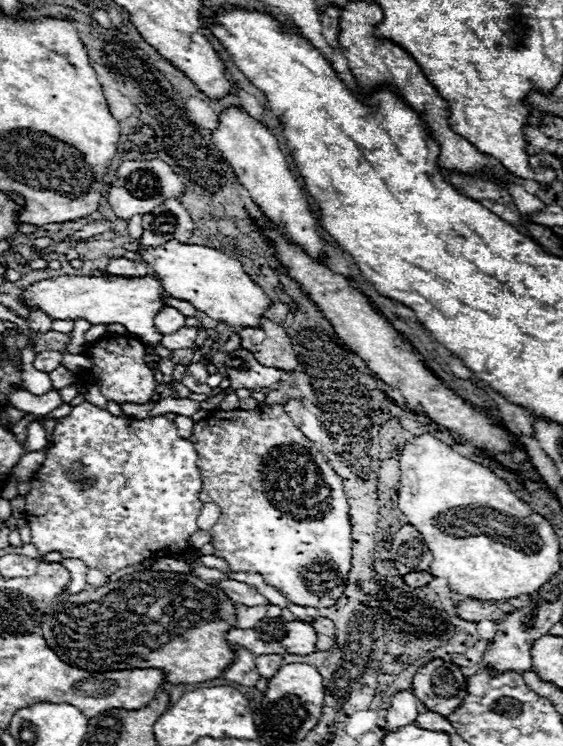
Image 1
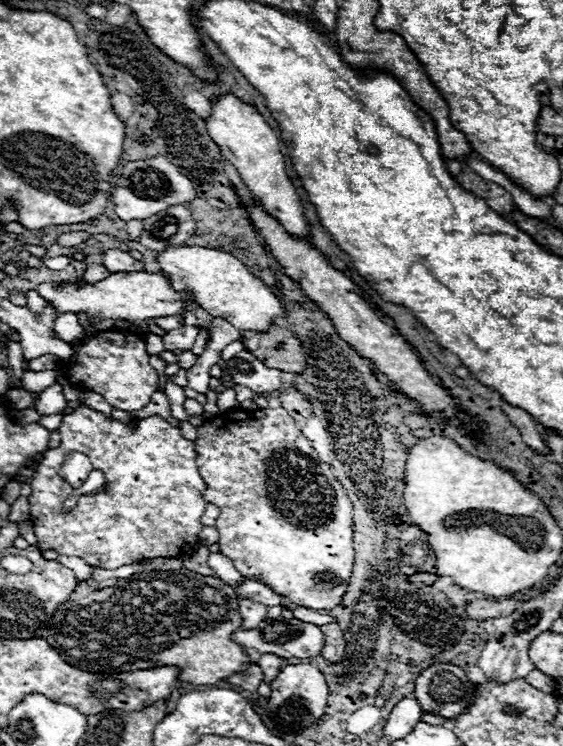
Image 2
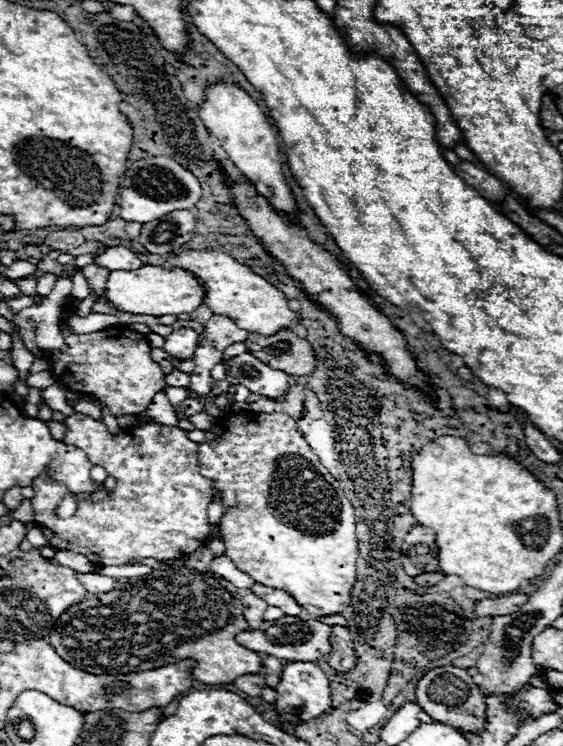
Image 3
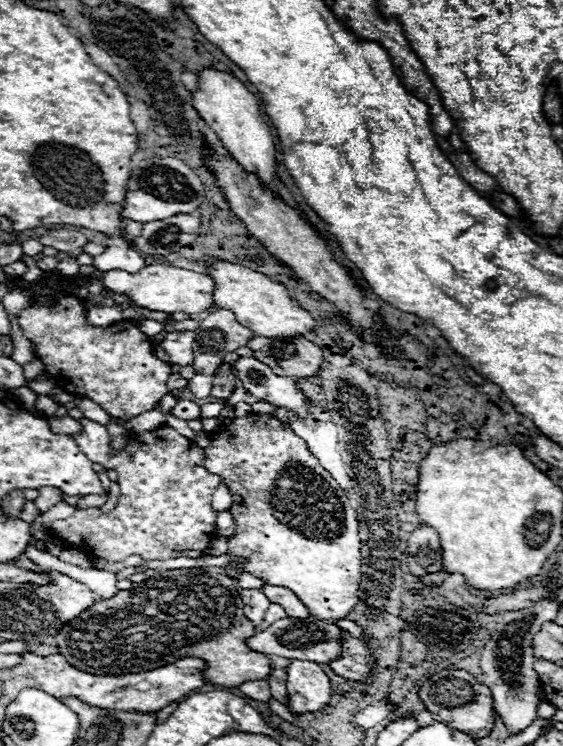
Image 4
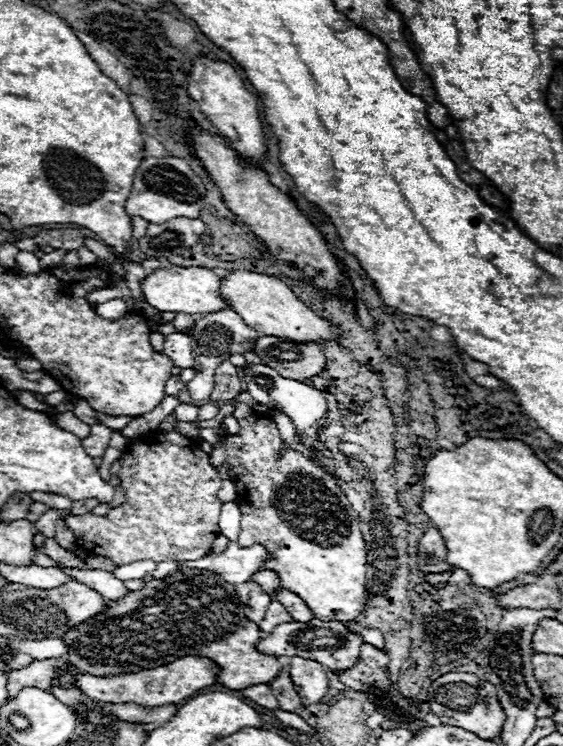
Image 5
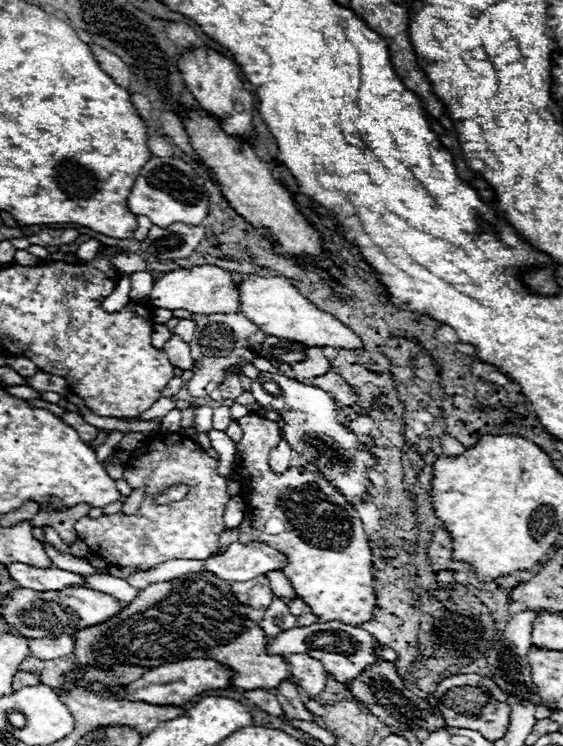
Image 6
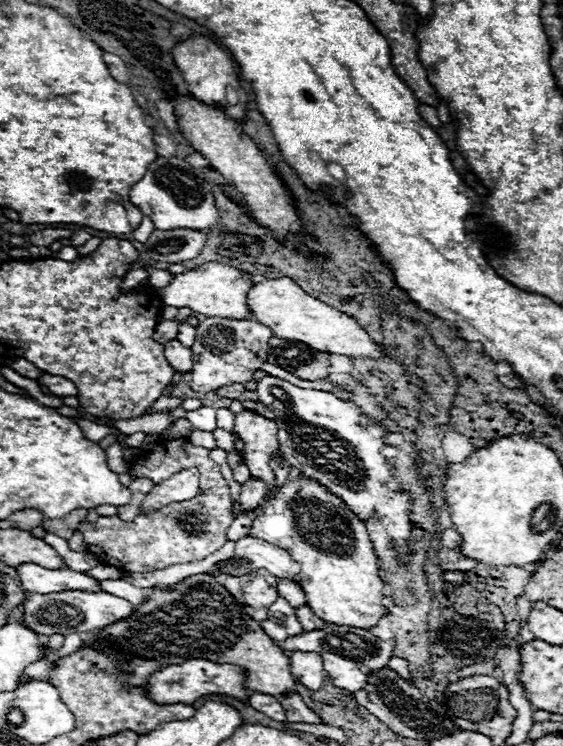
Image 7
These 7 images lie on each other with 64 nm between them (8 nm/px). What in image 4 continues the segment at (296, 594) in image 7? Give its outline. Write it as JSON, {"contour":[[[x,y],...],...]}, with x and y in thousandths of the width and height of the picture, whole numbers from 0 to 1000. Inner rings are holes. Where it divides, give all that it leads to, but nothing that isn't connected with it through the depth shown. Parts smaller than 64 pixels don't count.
{"contour":[[[437,767],[437,769],[426,769],[419,777],[423,777],[423,786],[426,786],[426,788],[465,788],[465,786],[469,786],[465,777],[458,777],[455,772],[448,772],[448,769],[440,769],[440,767]]]}

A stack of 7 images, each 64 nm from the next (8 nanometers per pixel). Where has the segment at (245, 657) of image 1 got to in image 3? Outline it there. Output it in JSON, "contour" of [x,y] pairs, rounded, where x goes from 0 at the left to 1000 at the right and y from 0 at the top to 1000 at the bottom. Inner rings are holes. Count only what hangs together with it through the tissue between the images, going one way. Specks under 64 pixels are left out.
{"contour":[[[462,901],[462,903],[437,903],[437,906],[426,906],[426,909],[419,909],[416,912],[416,920],[419,922],[426,922],[430,928],[437,928],[440,933],[462,933],[462,925],[465,925],[465,920],[469,920],[472,914],[469,914],[469,903]]]}

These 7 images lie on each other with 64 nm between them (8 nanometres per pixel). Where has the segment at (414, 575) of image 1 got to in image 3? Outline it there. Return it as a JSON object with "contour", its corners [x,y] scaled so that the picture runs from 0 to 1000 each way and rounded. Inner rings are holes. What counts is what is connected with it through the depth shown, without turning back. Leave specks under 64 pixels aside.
{"contour":[[[753,767],[753,769],[735,772],[735,780],[739,780],[742,786],[771,786],[771,783],[778,783],[785,775],[789,775],[789,772],[785,772],[782,767]]]}

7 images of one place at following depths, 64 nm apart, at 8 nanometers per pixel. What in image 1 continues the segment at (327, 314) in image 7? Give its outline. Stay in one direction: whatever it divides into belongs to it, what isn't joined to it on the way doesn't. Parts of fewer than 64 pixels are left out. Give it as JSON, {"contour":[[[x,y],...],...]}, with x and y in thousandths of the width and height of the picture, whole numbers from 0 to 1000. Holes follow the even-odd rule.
{"contour":[[[295,324],[295,330],[252,332],[245,343],[263,357],[270,357],[274,370],[288,378],[291,391],[298,397],[313,402],[330,402],[348,416],[369,421],[380,429],[394,429],[416,440],[462,437],[462,424],[469,424],[469,418],[480,410],[480,402],[472,399],[462,383],[444,378],[440,367],[430,362],[430,354],[380,332],[352,327]]]}

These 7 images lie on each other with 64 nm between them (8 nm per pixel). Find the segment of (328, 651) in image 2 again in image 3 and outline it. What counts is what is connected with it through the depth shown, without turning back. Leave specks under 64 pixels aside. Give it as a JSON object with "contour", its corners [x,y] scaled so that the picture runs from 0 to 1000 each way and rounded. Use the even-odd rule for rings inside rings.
{"contour":[[[590,839],[590,850],[586,850],[586,877],[575,882],[593,898],[600,901],[615,901],[629,893],[629,861],[618,850],[618,845],[604,845],[604,839]]]}

